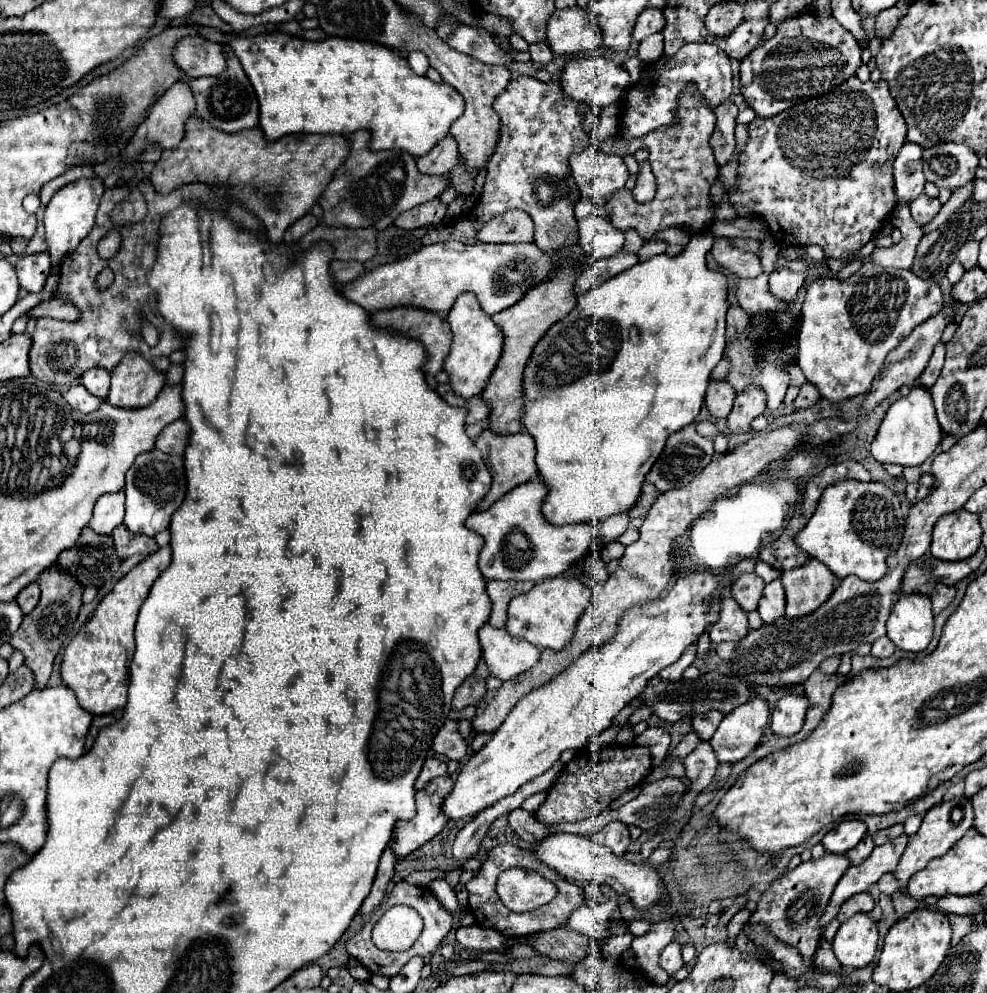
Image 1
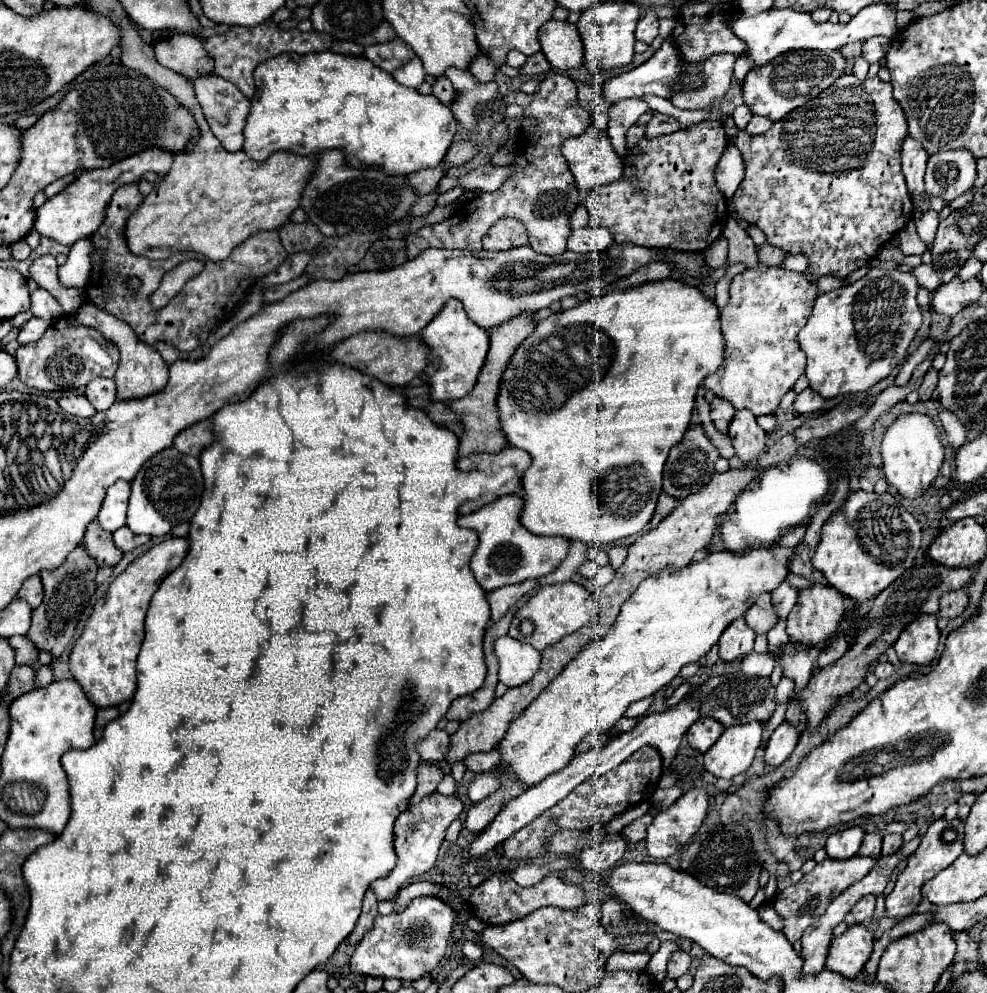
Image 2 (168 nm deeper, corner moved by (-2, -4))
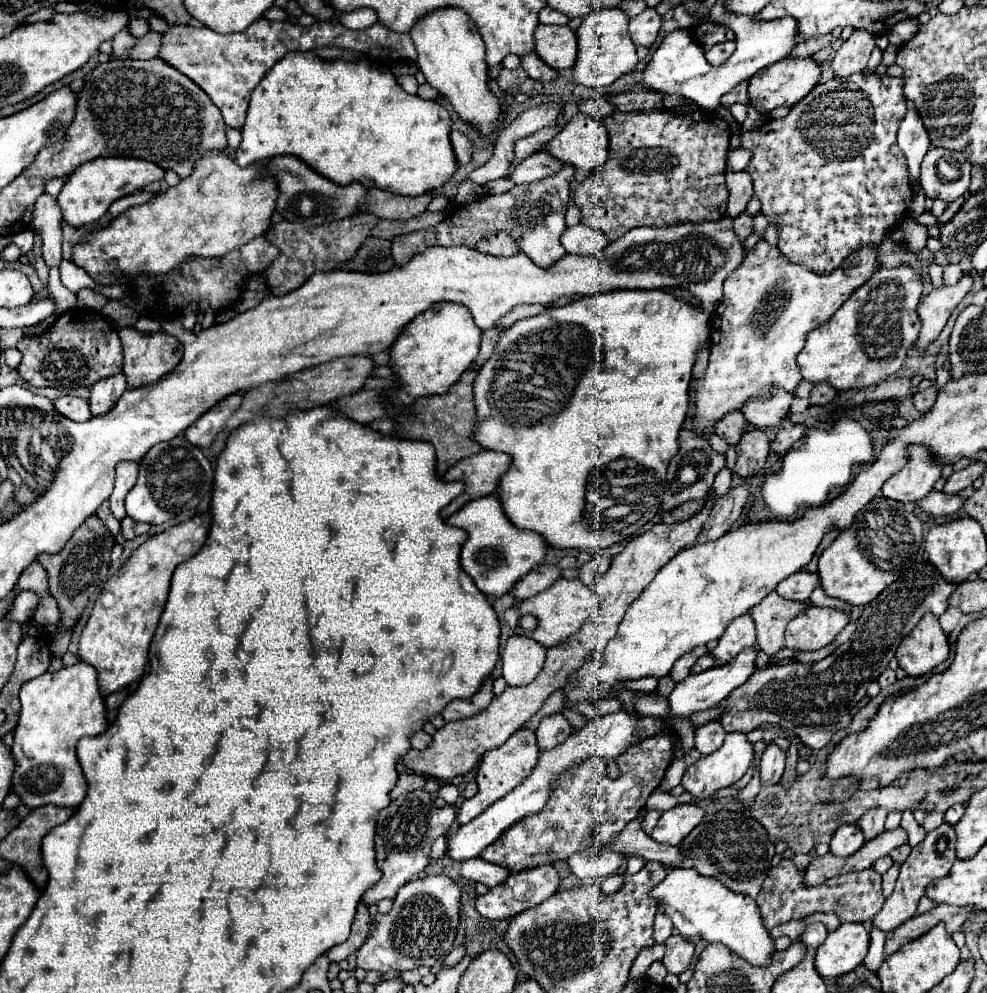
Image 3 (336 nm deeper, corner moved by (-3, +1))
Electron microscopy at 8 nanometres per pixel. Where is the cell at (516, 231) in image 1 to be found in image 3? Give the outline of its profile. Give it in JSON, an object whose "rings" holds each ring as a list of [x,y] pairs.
{"rings":[[[494,231],[488,237],[484,237],[480,243],[476,243],[476,249],[480,253],[494,255],[496,257],[510,257],[519,252],[518,241],[510,237],[504,231]]]}

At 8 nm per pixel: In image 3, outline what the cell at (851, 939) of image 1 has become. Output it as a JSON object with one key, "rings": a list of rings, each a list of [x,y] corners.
{"rings":[[[842,923],[816,951],[816,967],[822,977],[840,977],[862,965],[870,945],[864,923]]]}

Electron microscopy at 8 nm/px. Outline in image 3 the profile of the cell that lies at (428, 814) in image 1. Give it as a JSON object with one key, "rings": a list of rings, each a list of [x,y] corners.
{"rings":[[[418,789],[400,799],[394,799],[378,817],[376,829],[376,861],[382,869],[382,879],[364,893],[364,903],[378,903],[382,899],[394,899],[398,889],[406,885],[414,875],[422,873],[430,863],[430,847],[440,837],[446,835],[452,821],[456,819],[456,805],[436,807],[428,791]]]}

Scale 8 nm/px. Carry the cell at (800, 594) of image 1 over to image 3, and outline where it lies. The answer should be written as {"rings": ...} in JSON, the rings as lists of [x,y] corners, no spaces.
{"rings":[[[808,605],[786,627],[786,647],[816,651],[834,641],[834,637],[848,625],[848,615],[842,609]]]}

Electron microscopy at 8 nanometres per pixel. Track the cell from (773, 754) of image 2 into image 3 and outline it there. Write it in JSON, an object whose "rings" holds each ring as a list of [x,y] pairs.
{"rings":[[[770,743],[762,755],[760,761],[760,777],[762,781],[768,783],[778,783],[782,773],[784,773],[784,763],[786,763],[786,751],[780,749],[778,745]]]}

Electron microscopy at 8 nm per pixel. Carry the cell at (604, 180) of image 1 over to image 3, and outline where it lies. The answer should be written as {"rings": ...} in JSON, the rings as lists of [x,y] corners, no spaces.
{"rings":[[[578,113],[546,145],[546,151],[576,169],[594,173],[608,159],[606,127],[598,119]]]}

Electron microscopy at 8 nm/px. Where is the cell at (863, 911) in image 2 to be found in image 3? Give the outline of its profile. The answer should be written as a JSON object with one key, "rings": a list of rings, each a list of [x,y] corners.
{"rings":[[[782,859],[778,867],[772,867],[768,871],[768,877],[764,879],[764,885],[756,897],[758,909],[762,913],[762,921],[768,929],[786,923],[790,919],[800,919],[804,915],[810,915],[814,911],[824,911],[824,913],[836,913],[840,921],[858,921],[864,923],[872,919],[884,903],[882,895],[882,877],[874,869],[866,869],[860,873],[846,873],[836,877],[838,881],[832,881],[832,887],[804,887],[802,883],[802,871],[794,867],[790,859]]]}

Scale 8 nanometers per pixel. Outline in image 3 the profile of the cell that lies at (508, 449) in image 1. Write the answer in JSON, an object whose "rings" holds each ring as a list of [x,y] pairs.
{"rings":[[[490,449],[470,455],[466,459],[460,459],[460,463],[456,463],[454,467],[446,471],[444,479],[446,481],[458,479],[466,483],[466,491],[460,497],[456,497],[448,507],[442,509],[442,517],[444,519],[450,517],[452,513],[456,513],[460,507],[464,507],[472,499],[496,493],[502,475],[510,467],[512,467],[512,457],[508,453],[490,451]]]}

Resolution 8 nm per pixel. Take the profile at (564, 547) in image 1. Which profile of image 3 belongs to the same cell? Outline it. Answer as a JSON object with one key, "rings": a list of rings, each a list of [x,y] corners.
{"rings":[[[484,495],[476,501],[470,501],[446,521],[452,527],[460,527],[468,533],[468,539],[462,547],[460,561],[462,561],[464,571],[474,579],[476,587],[484,595],[500,597],[508,593],[522,575],[526,575],[546,557],[548,543],[544,541],[544,537],[540,533],[524,531],[512,525],[502,509],[498,495]]]}

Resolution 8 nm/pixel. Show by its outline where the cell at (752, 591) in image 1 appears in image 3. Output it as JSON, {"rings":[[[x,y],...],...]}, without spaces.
{"rings":[[[776,591],[768,593],[764,601],[760,601],[756,607],[752,607],[750,615],[756,623],[758,633],[758,647],[766,655],[774,655],[784,647],[784,629],[790,619],[794,619],[806,603],[788,601],[782,599]]]}

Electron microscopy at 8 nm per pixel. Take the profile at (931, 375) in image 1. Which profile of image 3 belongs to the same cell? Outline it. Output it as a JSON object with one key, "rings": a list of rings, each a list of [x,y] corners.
{"rings":[[[928,387],[928,389],[924,389],[924,391],[918,391],[918,393],[914,395],[914,407],[916,407],[920,413],[926,413],[926,411],[932,409],[936,397],[938,397],[938,387]]]}

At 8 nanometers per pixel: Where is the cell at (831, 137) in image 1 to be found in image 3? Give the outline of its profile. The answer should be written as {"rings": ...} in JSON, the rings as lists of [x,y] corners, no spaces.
{"rings":[[[854,73],[850,77],[834,77],[826,83],[816,85],[800,103],[796,103],[796,107],[790,109],[790,113],[784,119],[774,119],[768,121],[752,131],[744,131],[740,129],[740,147],[752,151],[752,159],[746,167],[746,173],[750,173],[752,181],[754,181],[754,195],[760,199],[760,213],[770,221],[778,225],[778,249],[796,265],[806,265],[810,271],[818,273],[818,275],[828,275],[832,273],[836,267],[840,267],[842,263],[846,263],[846,259],[860,251],[866,245],[880,245],[882,239],[886,237],[886,233],[890,229],[896,229],[902,225],[904,217],[908,215],[910,203],[912,203],[912,187],[908,181],[908,167],[904,163],[904,155],[900,155],[900,147],[896,143],[896,131],[900,125],[900,119],[904,119],[906,115],[906,99],[902,93],[902,79],[898,77],[888,77],[888,75],[874,75],[874,73]]]}

